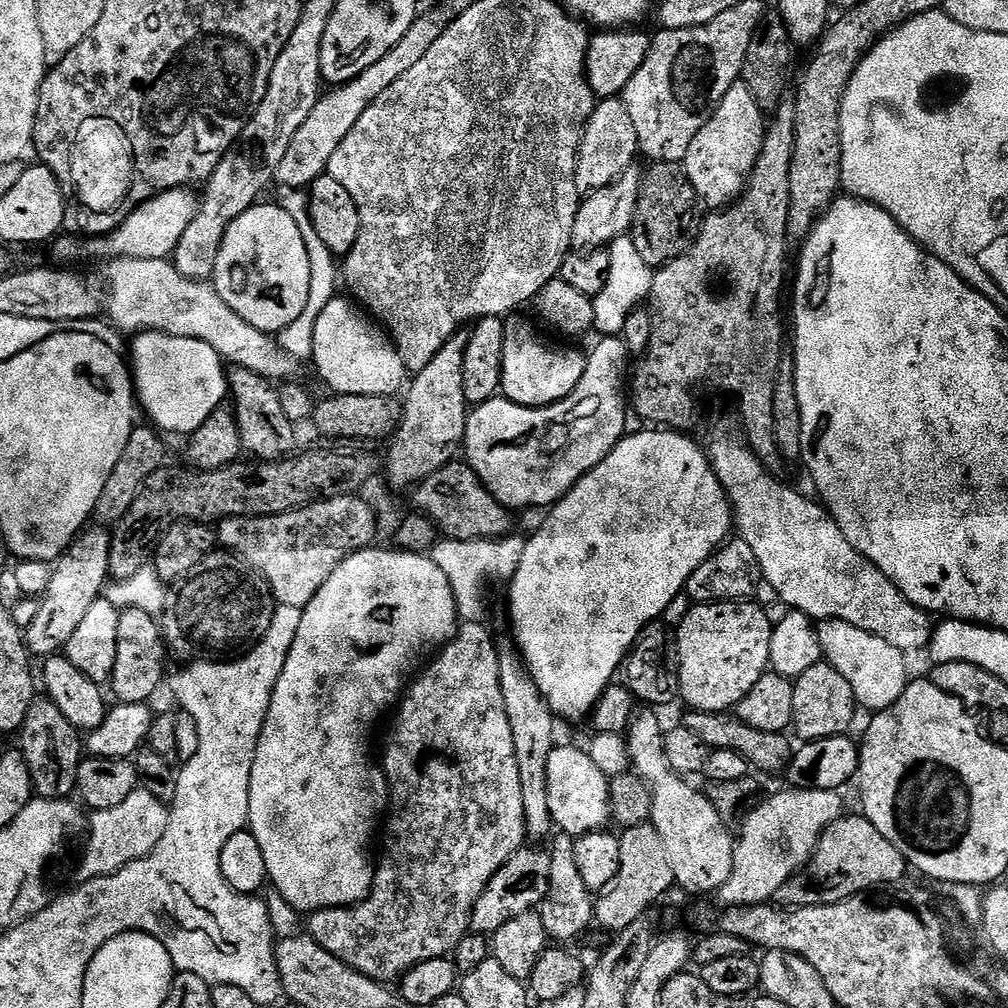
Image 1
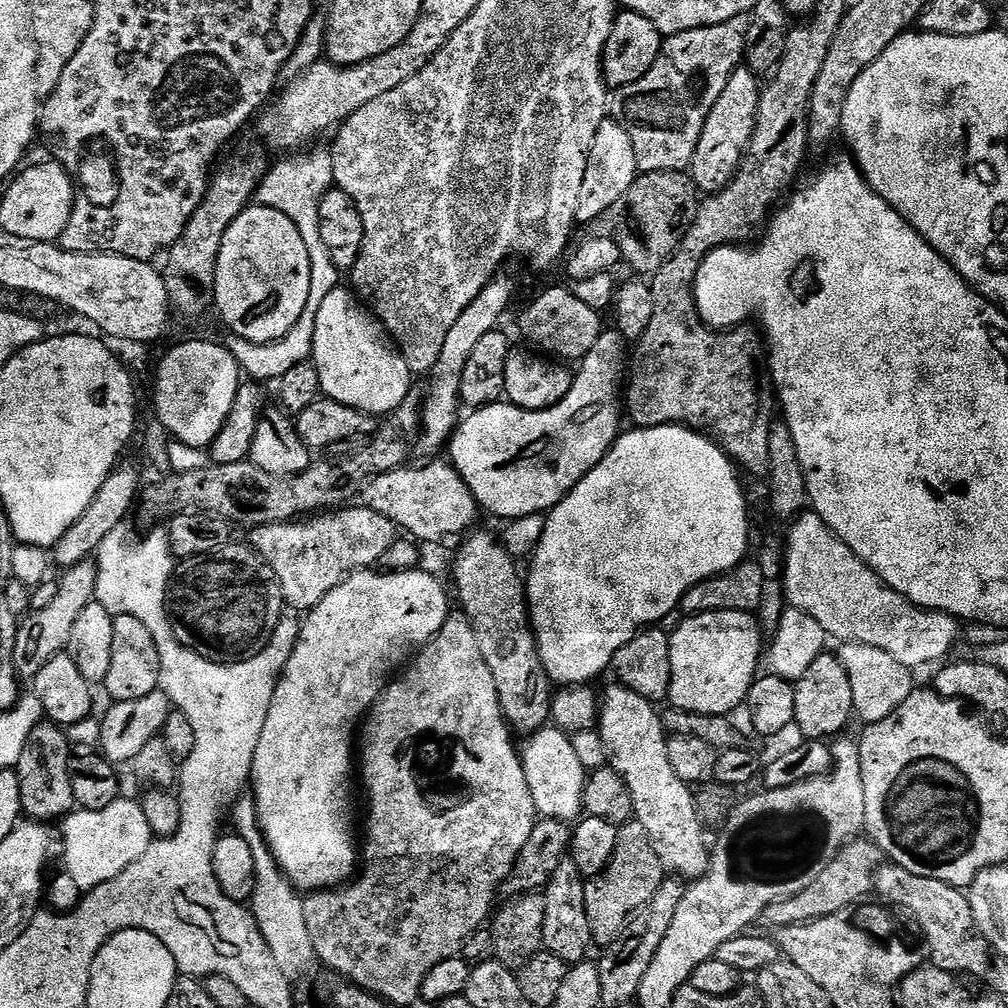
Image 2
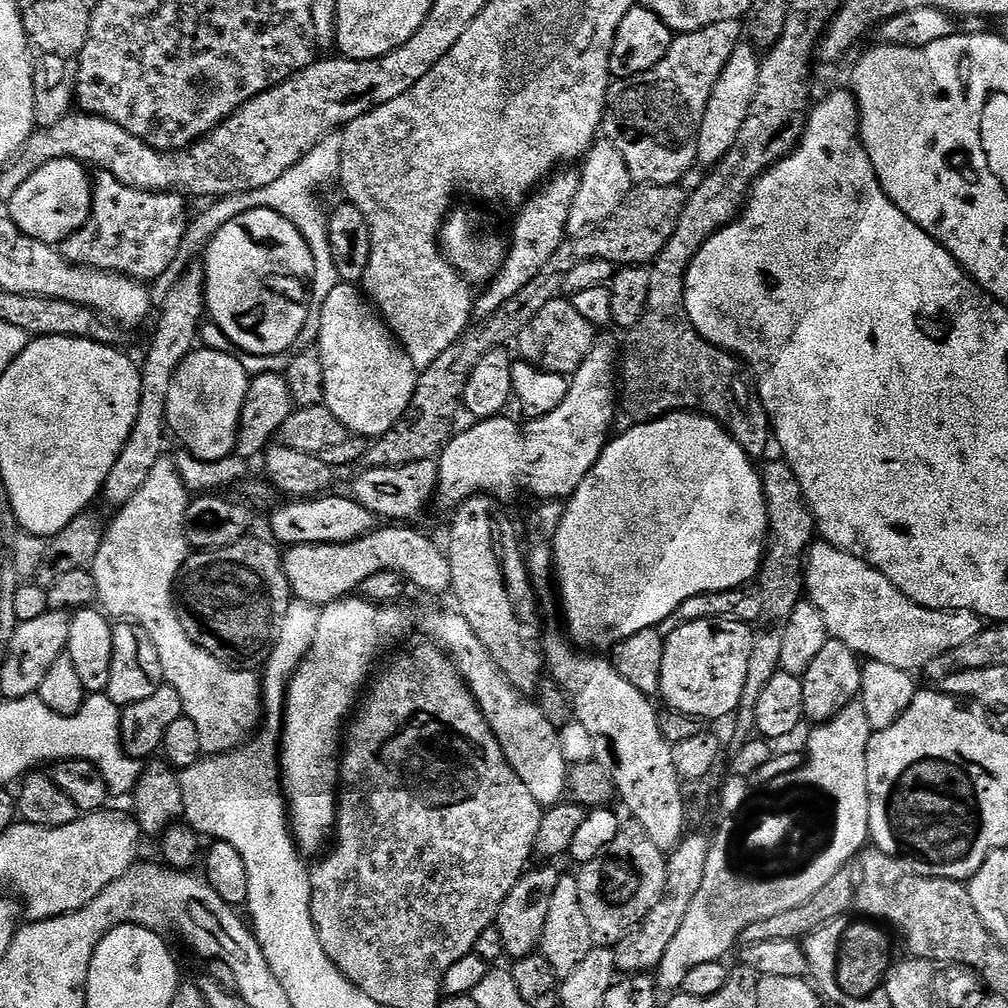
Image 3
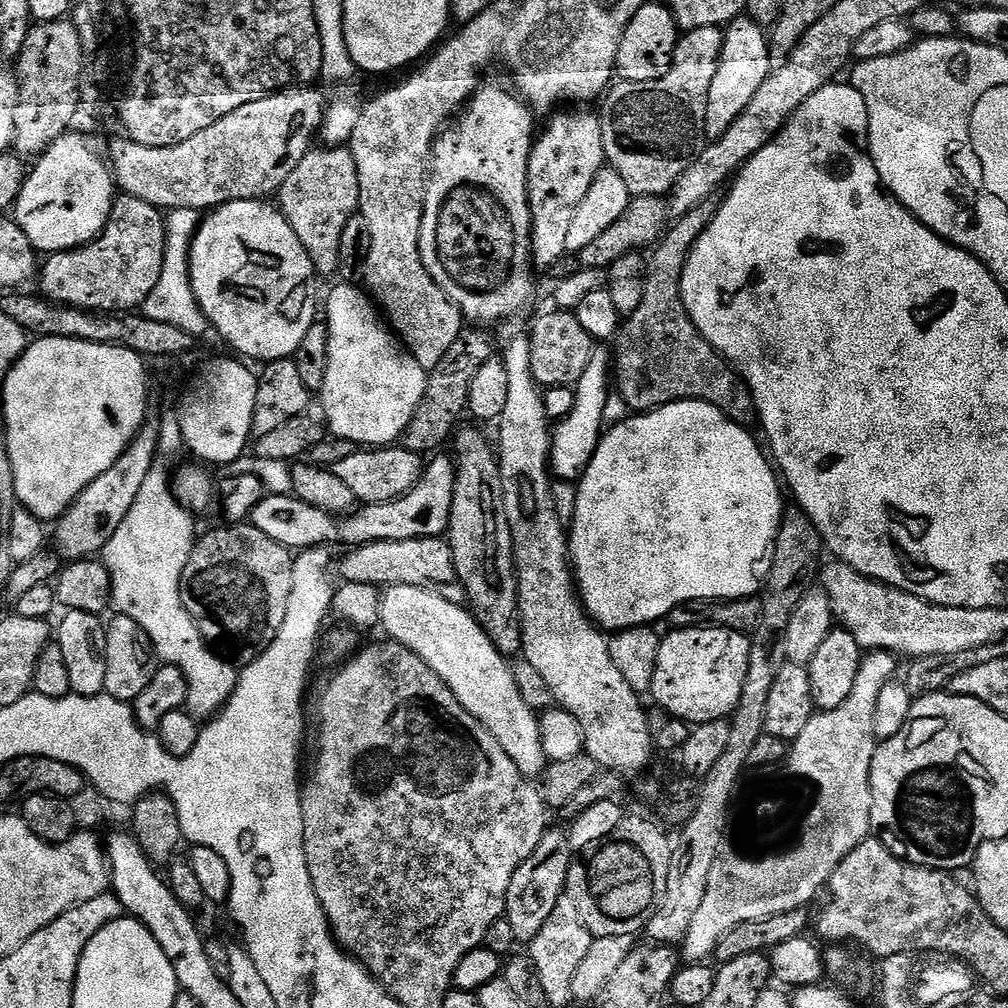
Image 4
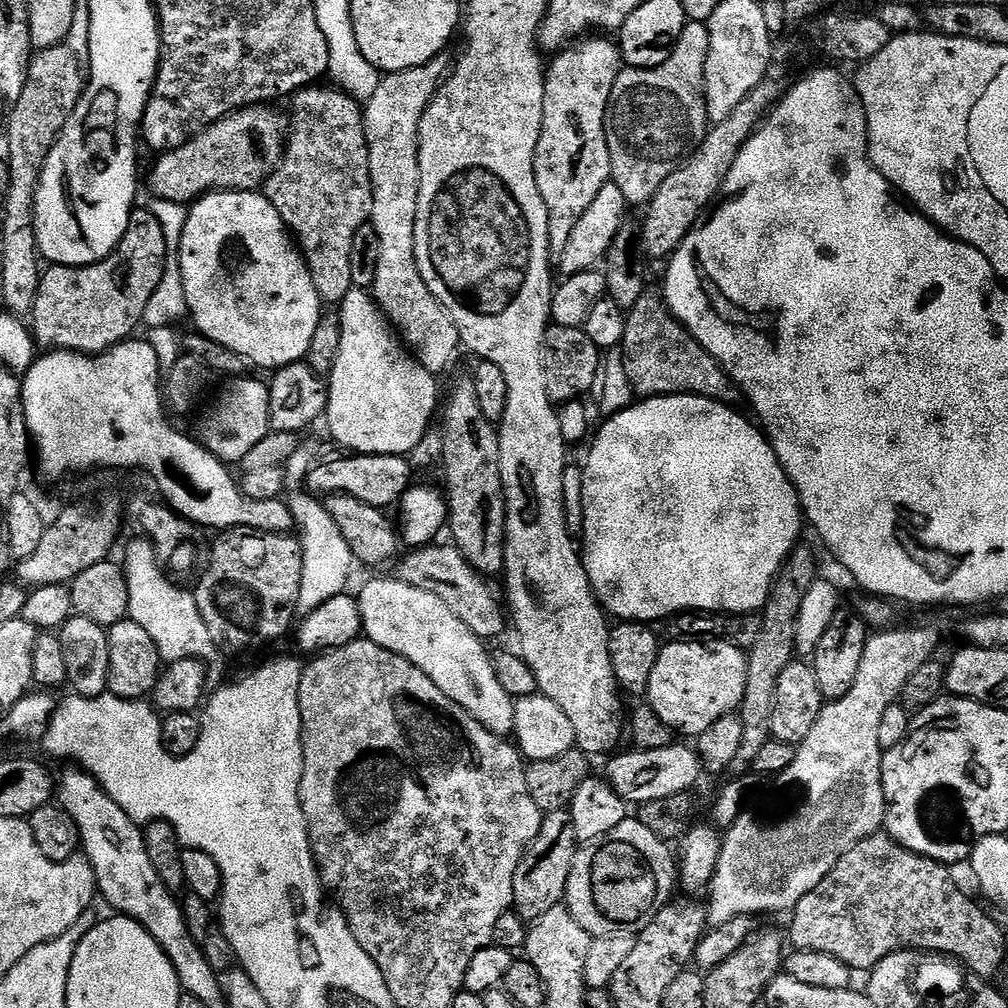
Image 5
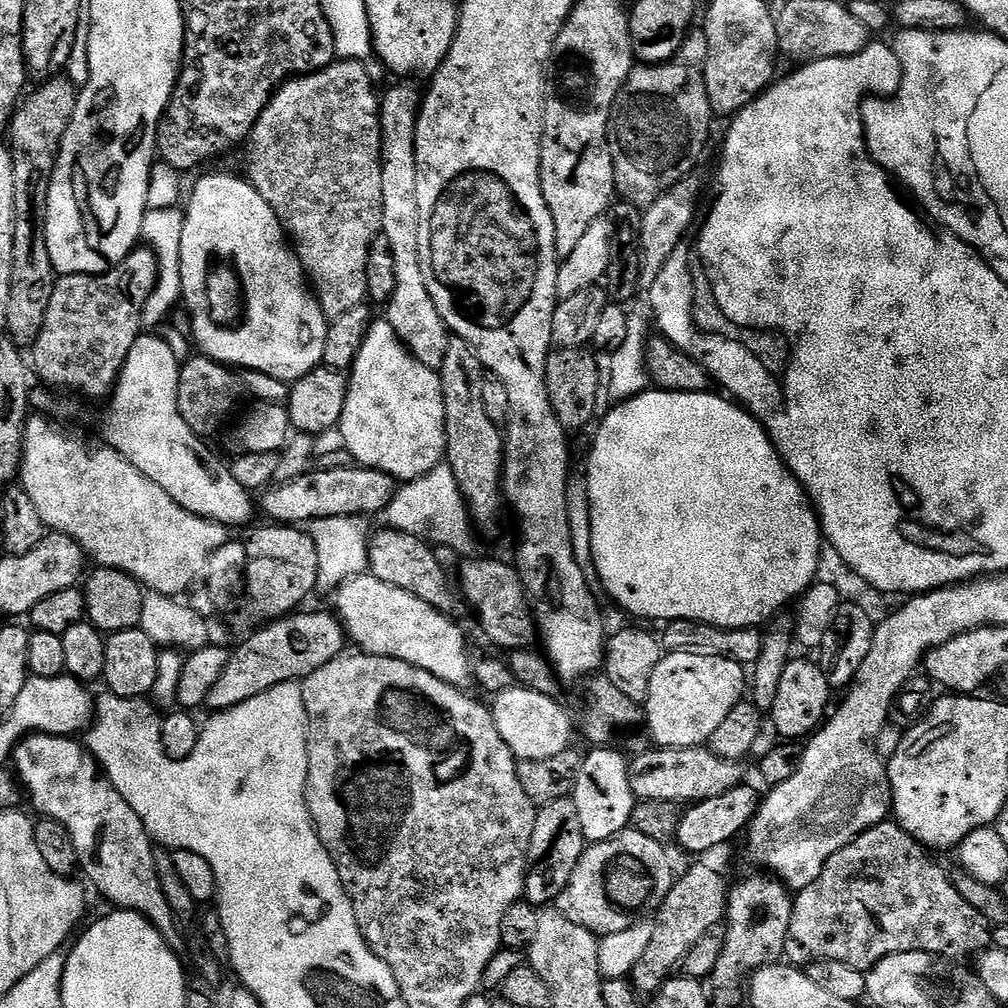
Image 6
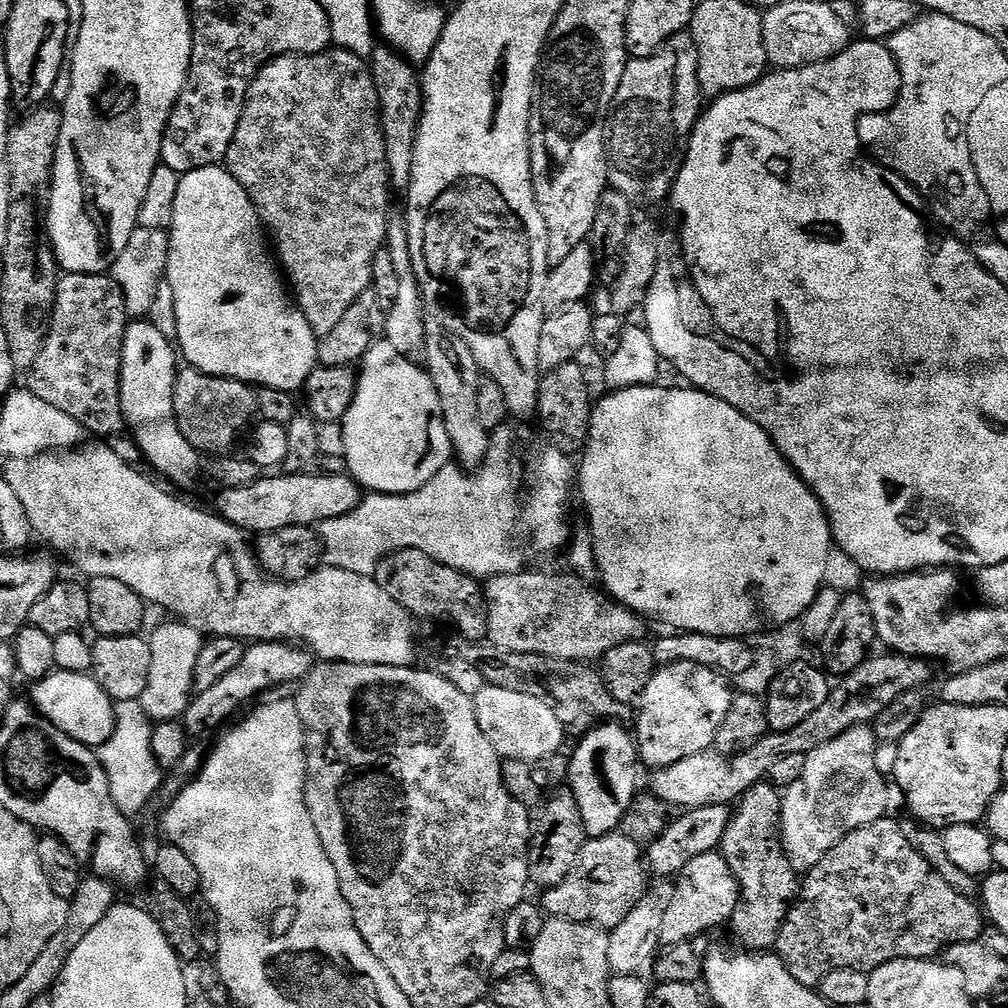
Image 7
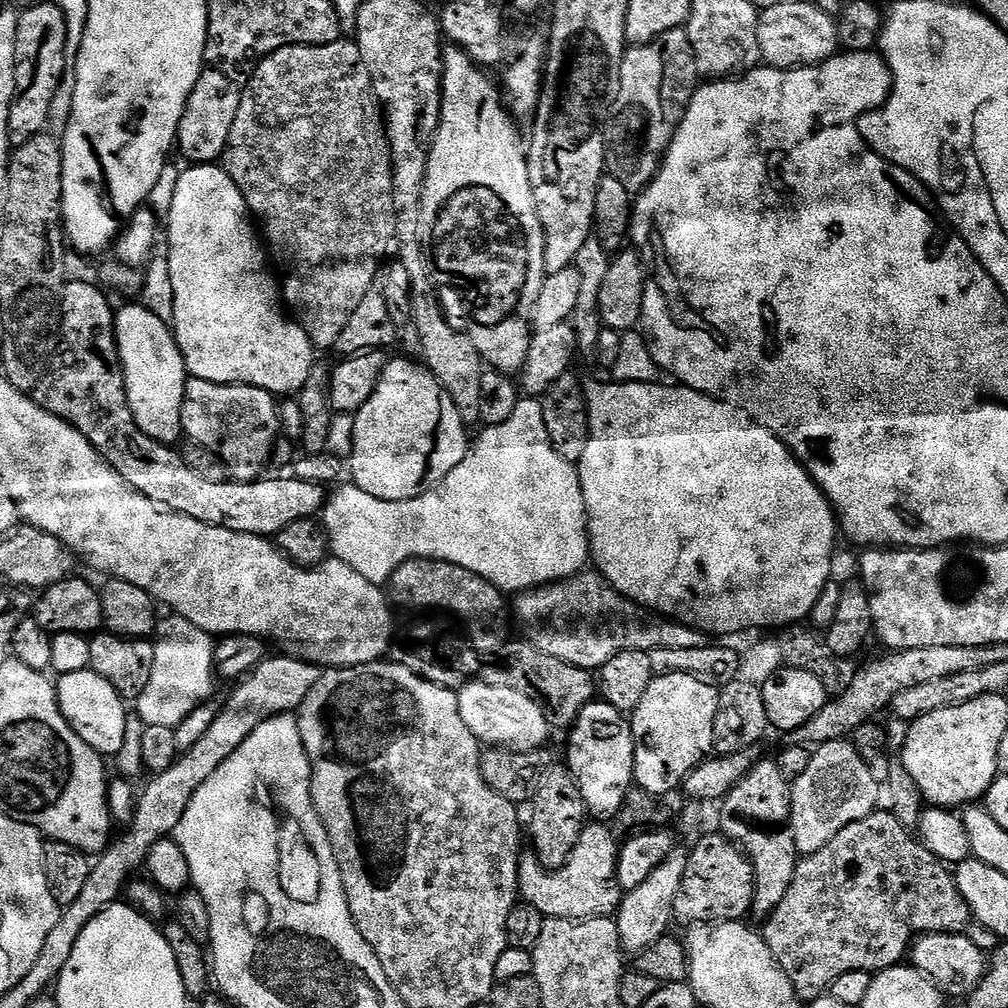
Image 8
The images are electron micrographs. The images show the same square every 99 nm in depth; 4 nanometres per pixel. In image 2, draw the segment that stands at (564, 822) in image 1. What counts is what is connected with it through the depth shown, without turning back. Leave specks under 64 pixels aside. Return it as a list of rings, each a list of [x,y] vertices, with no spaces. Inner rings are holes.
[[[545,726],[531,733],[519,749],[520,763],[524,766],[526,782],[534,798],[534,806],[541,817],[550,820],[576,822],[584,809],[584,784],[589,773],[582,766],[578,754],[574,754],[572,736],[555,726]]]

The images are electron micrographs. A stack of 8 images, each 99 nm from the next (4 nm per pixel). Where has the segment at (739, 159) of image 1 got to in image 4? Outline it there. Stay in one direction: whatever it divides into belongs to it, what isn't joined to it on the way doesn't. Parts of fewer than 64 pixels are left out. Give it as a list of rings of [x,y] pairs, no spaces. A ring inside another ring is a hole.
[[[747,18],[733,20],[723,29],[724,45],[718,62],[718,70],[714,70],[714,82],[710,82],[710,94],[706,102],[706,122],[704,135],[709,141],[718,139],[726,130],[730,130],[734,118],[750,106],[750,98],[758,94],[758,86],[766,82],[769,72],[774,67],[770,55],[770,40],[765,29]]]

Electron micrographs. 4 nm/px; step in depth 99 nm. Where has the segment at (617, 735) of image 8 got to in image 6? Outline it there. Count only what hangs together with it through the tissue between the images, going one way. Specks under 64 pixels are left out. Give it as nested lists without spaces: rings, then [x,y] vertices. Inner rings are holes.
[[[608,746],[597,747],[589,756],[585,755],[581,759],[570,799],[574,806],[578,806],[578,822],[582,822],[585,841],[601,844],[603,840],[617,836],[631,825],[632,811],[638,801],[630,790],[628,765],[623,751]]]

